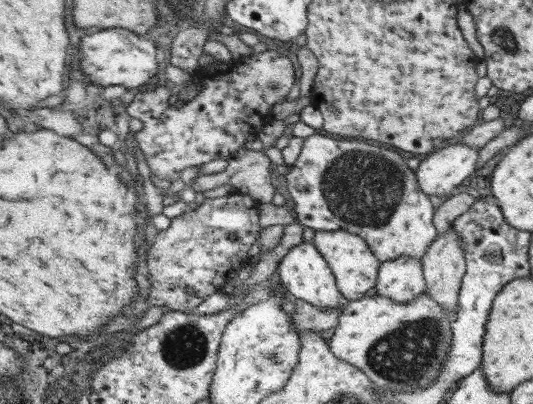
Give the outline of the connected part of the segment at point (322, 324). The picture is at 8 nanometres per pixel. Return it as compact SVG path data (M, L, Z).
M298 299L295 305L296 310L292 313L292 321L298 329L301 329L301 332L305 329L321 332L336 329L340 325L341 316L345 311L345 307L323 309L304 299Z

